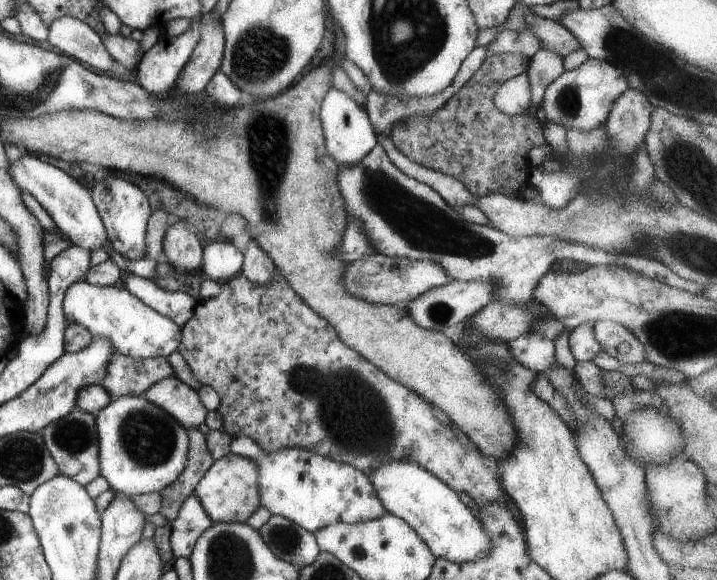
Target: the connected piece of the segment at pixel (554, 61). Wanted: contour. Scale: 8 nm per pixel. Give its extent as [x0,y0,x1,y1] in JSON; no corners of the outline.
[526,48,563,116]

